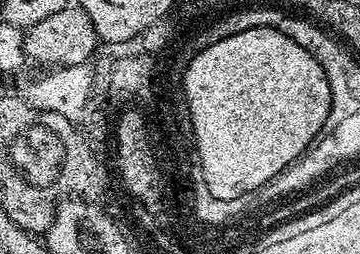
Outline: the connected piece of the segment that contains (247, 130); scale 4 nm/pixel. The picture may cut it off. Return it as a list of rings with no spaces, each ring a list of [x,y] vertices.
[[[276,27],[251,28],[241,38],[223,40],[222,46],[213,46],[213,51],[196,58],[189,75],[183,85],[189,96],[191,117],[197,122],[207,189],[214,190],[220,198],[233,198],[241,190],[268,187],[277,174],[285,172],[310,149],[330,121],[331,84],[327,84],[319,60]]]

